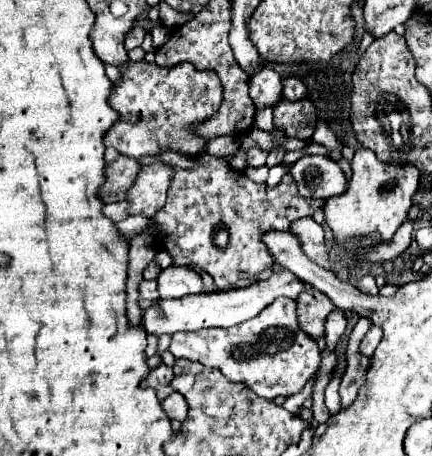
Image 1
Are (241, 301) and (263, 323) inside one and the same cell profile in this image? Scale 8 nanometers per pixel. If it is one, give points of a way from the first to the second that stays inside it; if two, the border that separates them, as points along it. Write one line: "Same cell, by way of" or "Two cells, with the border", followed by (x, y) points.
Two cells, with the border (173, 336), (178, 332), (237, 326), (249, 319), (254, 319), (265, 307), (273, 303), (275, 299), (286, 297), (295, 300)

